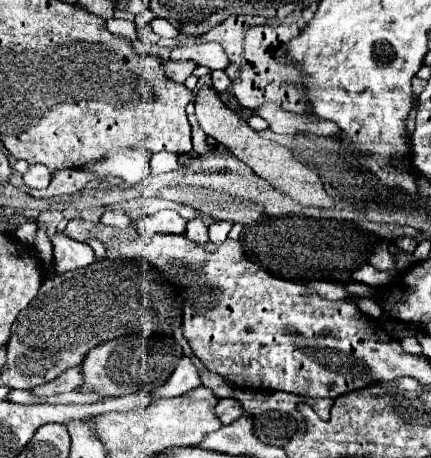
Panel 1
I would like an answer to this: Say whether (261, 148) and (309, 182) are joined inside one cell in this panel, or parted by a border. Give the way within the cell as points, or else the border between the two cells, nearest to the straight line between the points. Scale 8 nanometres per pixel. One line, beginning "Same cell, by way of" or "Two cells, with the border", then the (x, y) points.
Same cell, by way of (284, 170)

